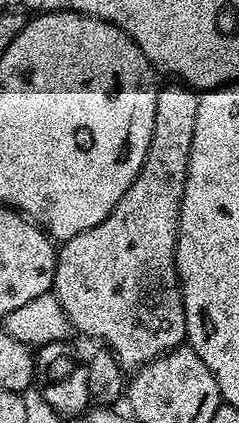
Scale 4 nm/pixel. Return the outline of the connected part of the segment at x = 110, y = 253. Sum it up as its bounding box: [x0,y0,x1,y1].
[53,85,199,368]

